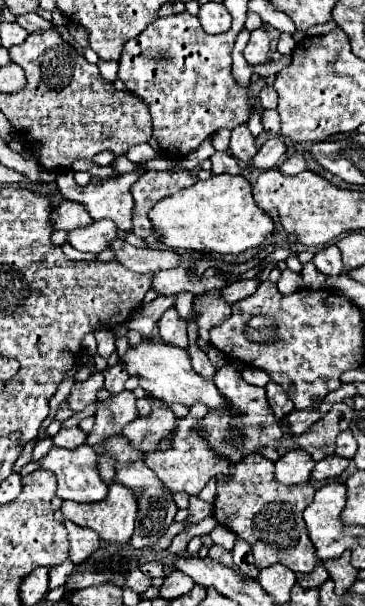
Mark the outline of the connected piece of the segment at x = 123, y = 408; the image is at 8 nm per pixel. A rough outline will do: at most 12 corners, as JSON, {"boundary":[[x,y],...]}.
{"boundary":[[129,390],[97,404],[87,438],[95,450],[137,418]]}

